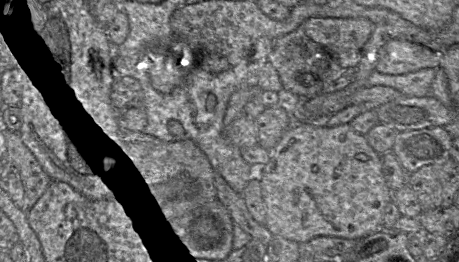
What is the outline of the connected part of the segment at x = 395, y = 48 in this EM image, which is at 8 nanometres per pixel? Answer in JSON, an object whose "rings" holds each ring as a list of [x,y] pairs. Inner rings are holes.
{"rings":[[[389,39],[376,53],[374,70],[402,75],[423,68],[440,68],[441,52],[401,39]]]}

